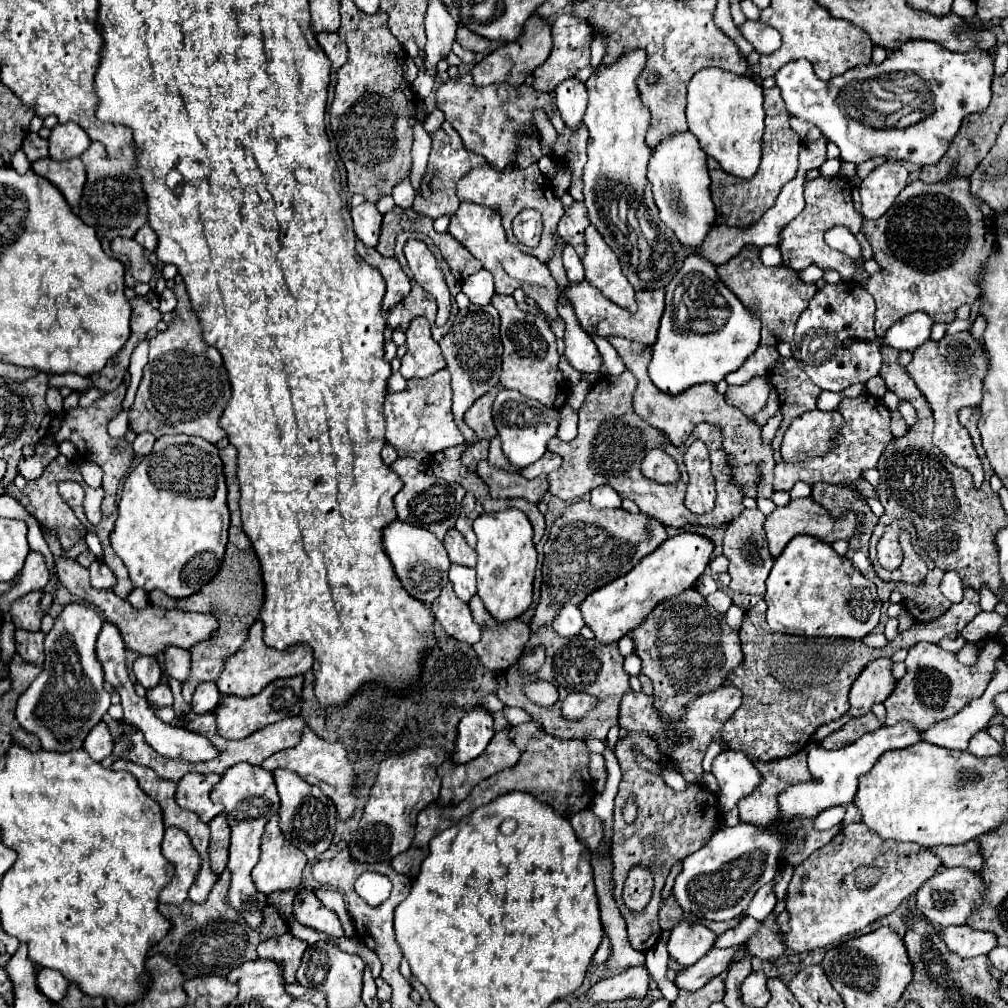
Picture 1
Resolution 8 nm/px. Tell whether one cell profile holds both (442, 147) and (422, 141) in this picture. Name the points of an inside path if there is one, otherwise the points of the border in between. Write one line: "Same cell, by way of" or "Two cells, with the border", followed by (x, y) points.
Two cells, with the border (417, 192), (427, 169), (432, 146), (430, 135)

